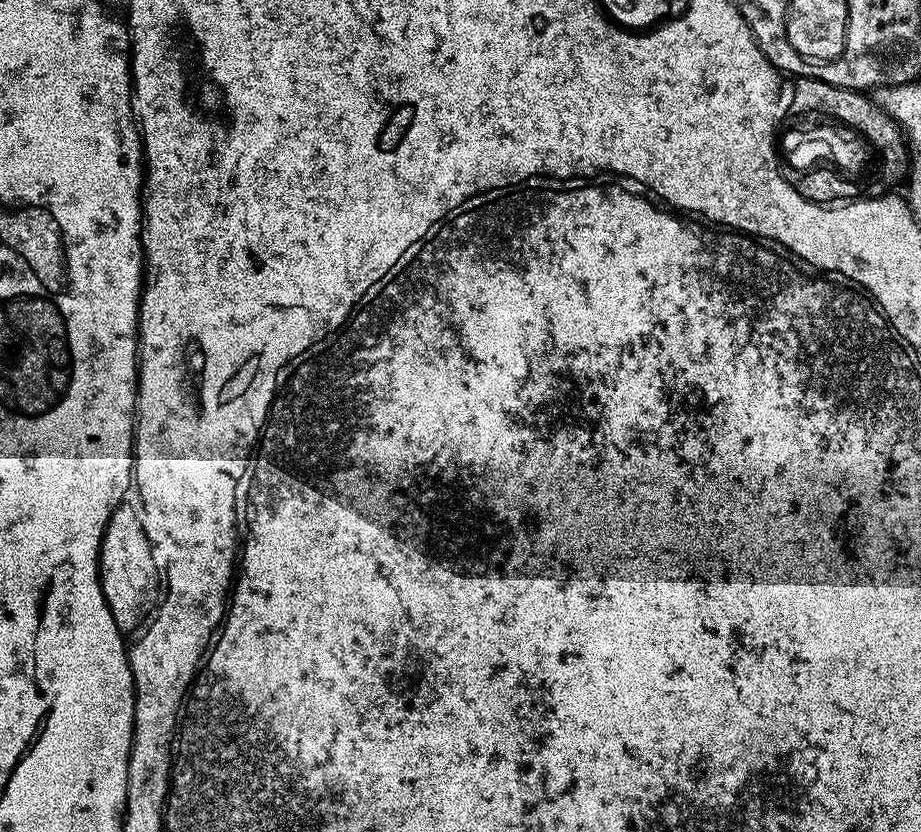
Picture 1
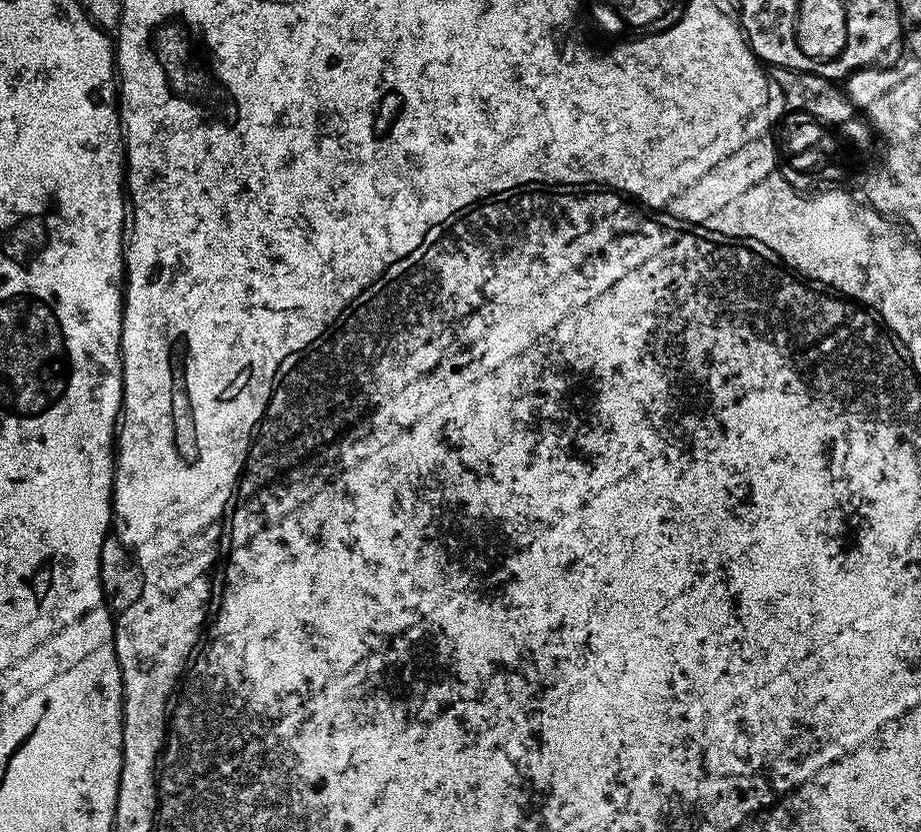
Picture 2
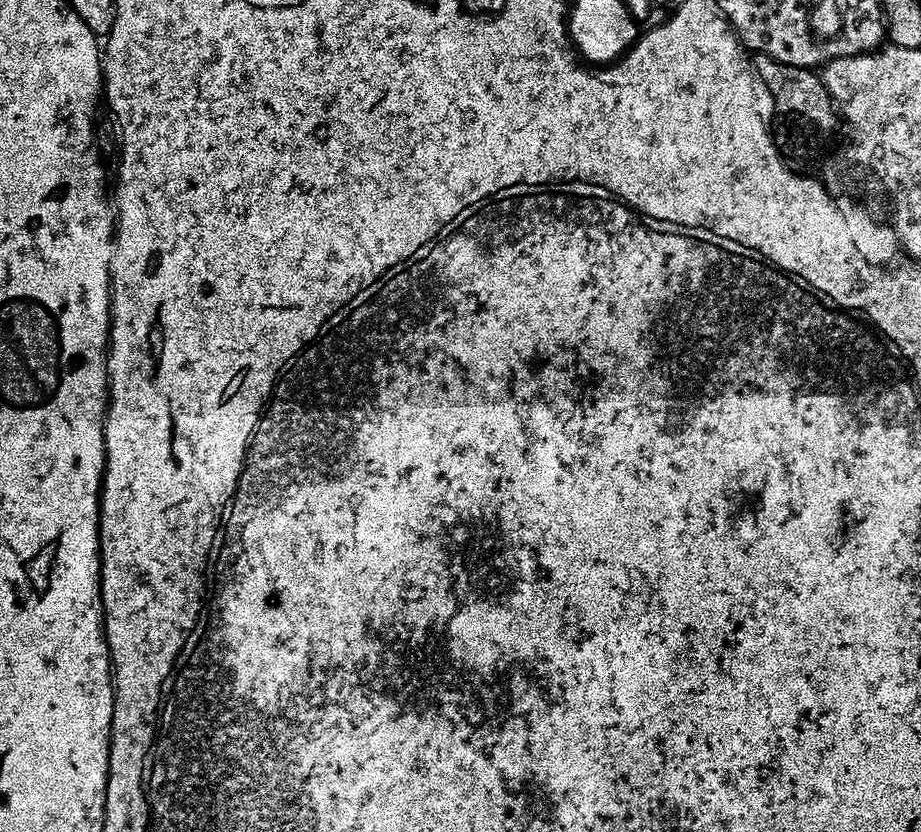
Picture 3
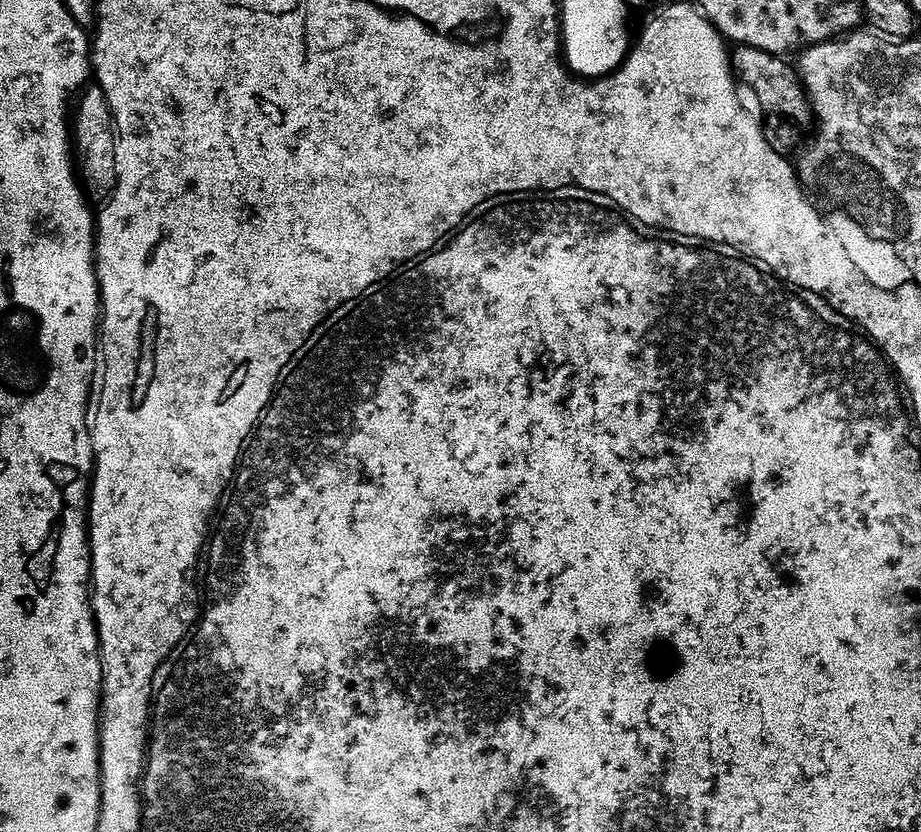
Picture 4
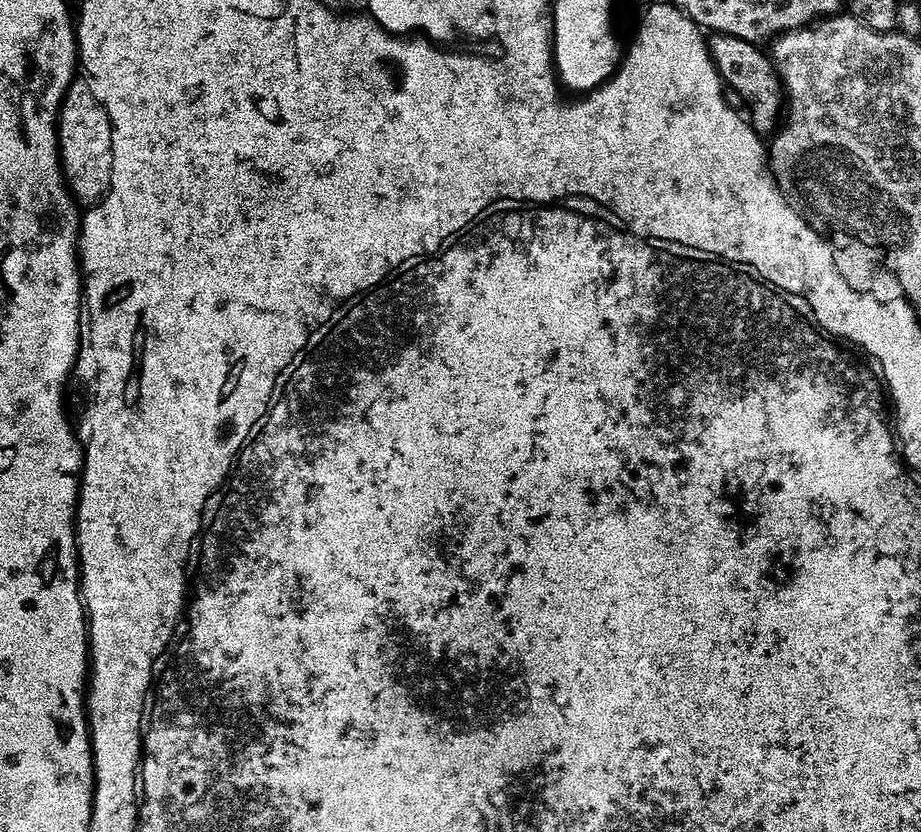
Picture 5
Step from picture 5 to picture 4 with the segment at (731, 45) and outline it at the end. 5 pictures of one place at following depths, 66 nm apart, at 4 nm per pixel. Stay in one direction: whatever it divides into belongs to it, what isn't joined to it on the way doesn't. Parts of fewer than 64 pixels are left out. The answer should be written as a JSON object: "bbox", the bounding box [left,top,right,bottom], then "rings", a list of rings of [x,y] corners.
{"bbox":[730,44,813,124],"rings":[[[745,44],[733,47],[730,52],[730,67],[735,79],[741,85],[744,84],[756,95],[760,108],[777,116],[780,120],[793,120],[796,124],[813,123],[813,111],[811,102],[808,100],[806,85],[797,69],[787,64],[783,55],[766,50],[758,50],[754,46]]]}

